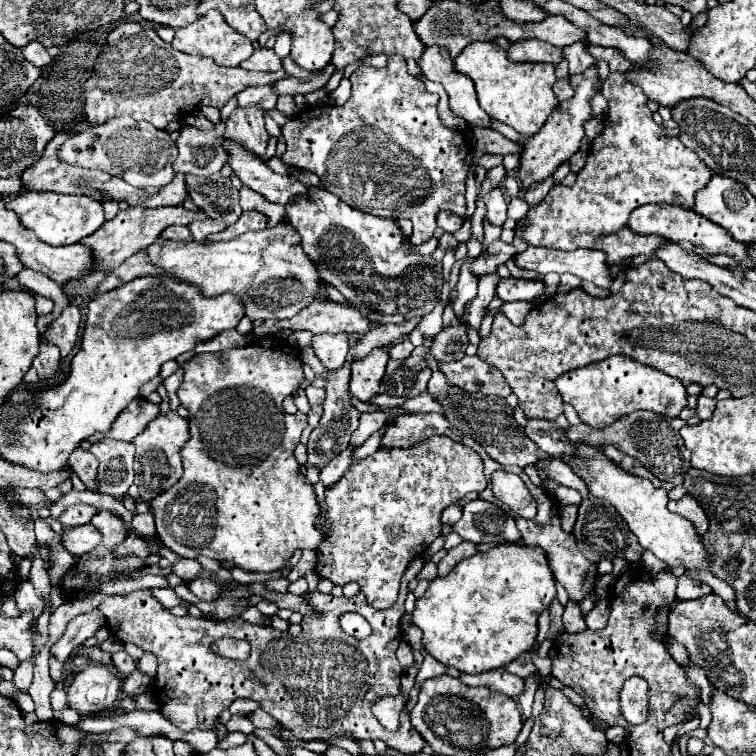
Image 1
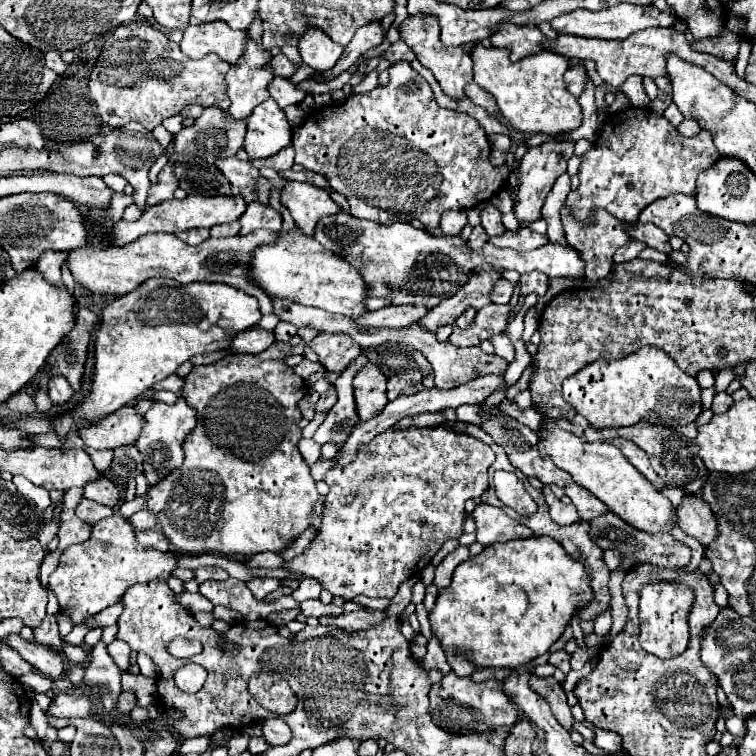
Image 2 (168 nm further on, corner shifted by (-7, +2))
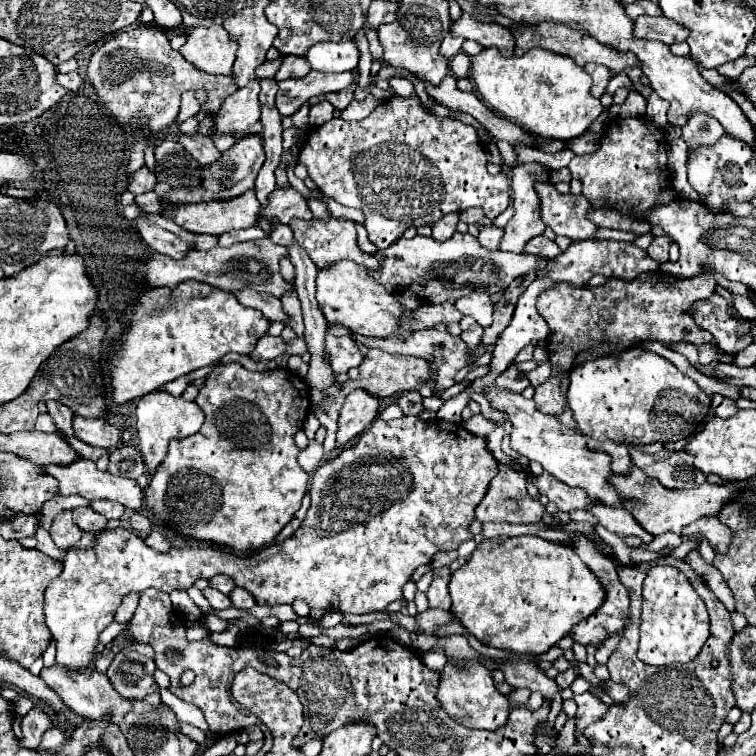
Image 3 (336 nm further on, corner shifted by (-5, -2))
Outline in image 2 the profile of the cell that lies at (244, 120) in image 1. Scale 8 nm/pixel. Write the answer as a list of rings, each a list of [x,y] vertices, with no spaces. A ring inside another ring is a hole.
[[[248,35],[244,55],[226,73],[228,97],[232,101],[228,113],[234,119],[246,119],[256,105],[264,103],[270,97],[268,85],[274,79],[270,59],[270,51],[266,51],[262,43],[250,39]]]

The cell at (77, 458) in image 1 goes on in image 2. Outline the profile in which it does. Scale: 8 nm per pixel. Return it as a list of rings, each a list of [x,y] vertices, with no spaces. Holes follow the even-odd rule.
[[[100,477],[100,481],[94,481],[92,485],[86,485],[84,487],[84,497],[90,499],[90,501],[96,501],[100,505],[106,505],[106,507],[116,507],[120,503],[118,489],[106,477]]]

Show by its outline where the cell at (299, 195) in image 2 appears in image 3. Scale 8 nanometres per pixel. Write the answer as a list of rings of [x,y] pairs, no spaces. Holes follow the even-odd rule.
[[[342,217],[342,219],[334,219],[332,223],[330,219],[310,219],[310,221],[302,221],[302,219],[294,219],[290,221],[292,233],[296,243],[310,255],[310,259],[318,265],[318,267],[326,267],[330,263],[336,263],[340,259],[352,259],[358,265],[364,265],[366,269],[378,269],[378,261],[374,255],[364,253],[358,243],[356,243],[356,227],[350,219]]]

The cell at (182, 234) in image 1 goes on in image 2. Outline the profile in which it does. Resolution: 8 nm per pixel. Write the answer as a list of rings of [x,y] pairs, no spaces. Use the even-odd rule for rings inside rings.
[[[192,229],[192,231],[186,231],[186,243],[190,243],[190,245],[200,245],[208,237],[210,237],[210,231],[208,229]]]

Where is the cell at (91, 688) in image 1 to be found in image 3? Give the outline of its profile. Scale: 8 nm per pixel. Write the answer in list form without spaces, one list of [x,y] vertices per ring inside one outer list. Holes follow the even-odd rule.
[[[34,707],[32,711],[28,711],[22,717],[22,741],[20,741],[20,745],[28,747],[28,749],[38,749],[44,731],[48,731],[52,725],[54,723],[48,717],[48,713],[44,709]]]

